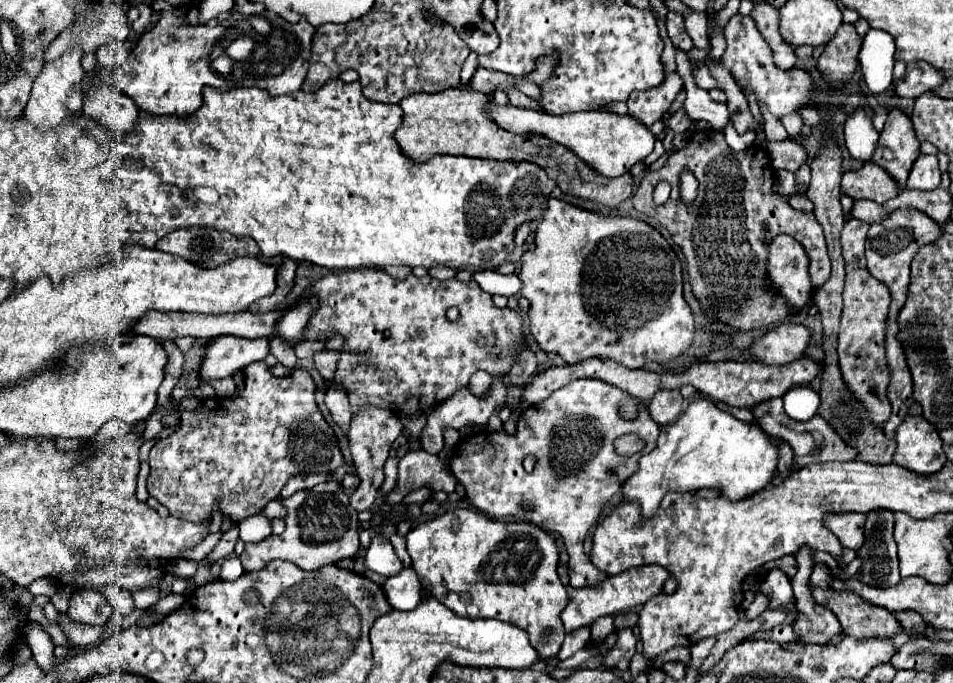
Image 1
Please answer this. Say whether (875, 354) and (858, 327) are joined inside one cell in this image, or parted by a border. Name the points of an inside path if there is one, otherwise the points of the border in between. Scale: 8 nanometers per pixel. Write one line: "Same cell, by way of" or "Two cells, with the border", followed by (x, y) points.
Same cell, by way of (864, 341)

